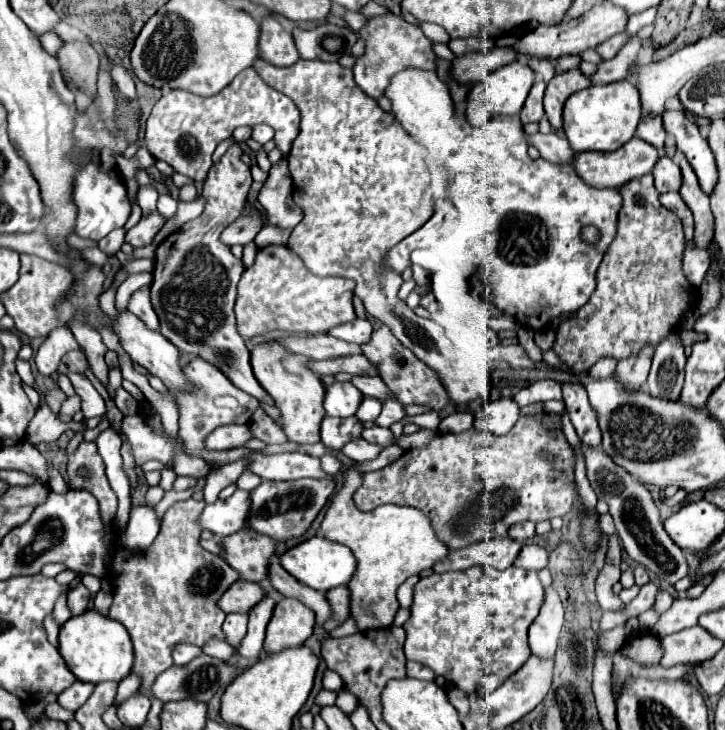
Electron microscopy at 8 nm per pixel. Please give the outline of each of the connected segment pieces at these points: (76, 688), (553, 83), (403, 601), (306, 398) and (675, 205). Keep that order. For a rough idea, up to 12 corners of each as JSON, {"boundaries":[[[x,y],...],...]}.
{"boundaries":[[[76,680],[58,694],[60,706],[76,712],[94,692],[92,682]],[[578,68],[554,74],[544,94],[552,128],[562,126],[562,106],[572,92],[592,84]],[[410,576],[398,588],[398,602],[402,608],[412,606],[414,584],[420,576]],[[252,344],[290,442],[320,442],[324,384],[310,358]],[[678,192],[660,196],[664,208],[672,210],[684,224],[686,240],[692,240],[694,218]]]}

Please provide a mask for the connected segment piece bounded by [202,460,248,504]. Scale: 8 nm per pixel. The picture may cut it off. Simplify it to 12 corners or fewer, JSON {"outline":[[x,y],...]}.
{"outline":[[248,460],[220,466],[204,478],[204,502],[218,500],[218,492],[238,480]]}

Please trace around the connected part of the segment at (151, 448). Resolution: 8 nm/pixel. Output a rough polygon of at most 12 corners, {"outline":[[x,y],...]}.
{"outline":[[144,414],[124,418],[122,430],[136,464],[172,464],[172,438],[158,436]]}

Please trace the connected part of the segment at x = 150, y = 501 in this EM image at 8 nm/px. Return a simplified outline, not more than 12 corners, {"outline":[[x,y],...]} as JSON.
{"outline":[[150,486],[146,492],[146,506],[154,508],[162,500],[164,490]]}

